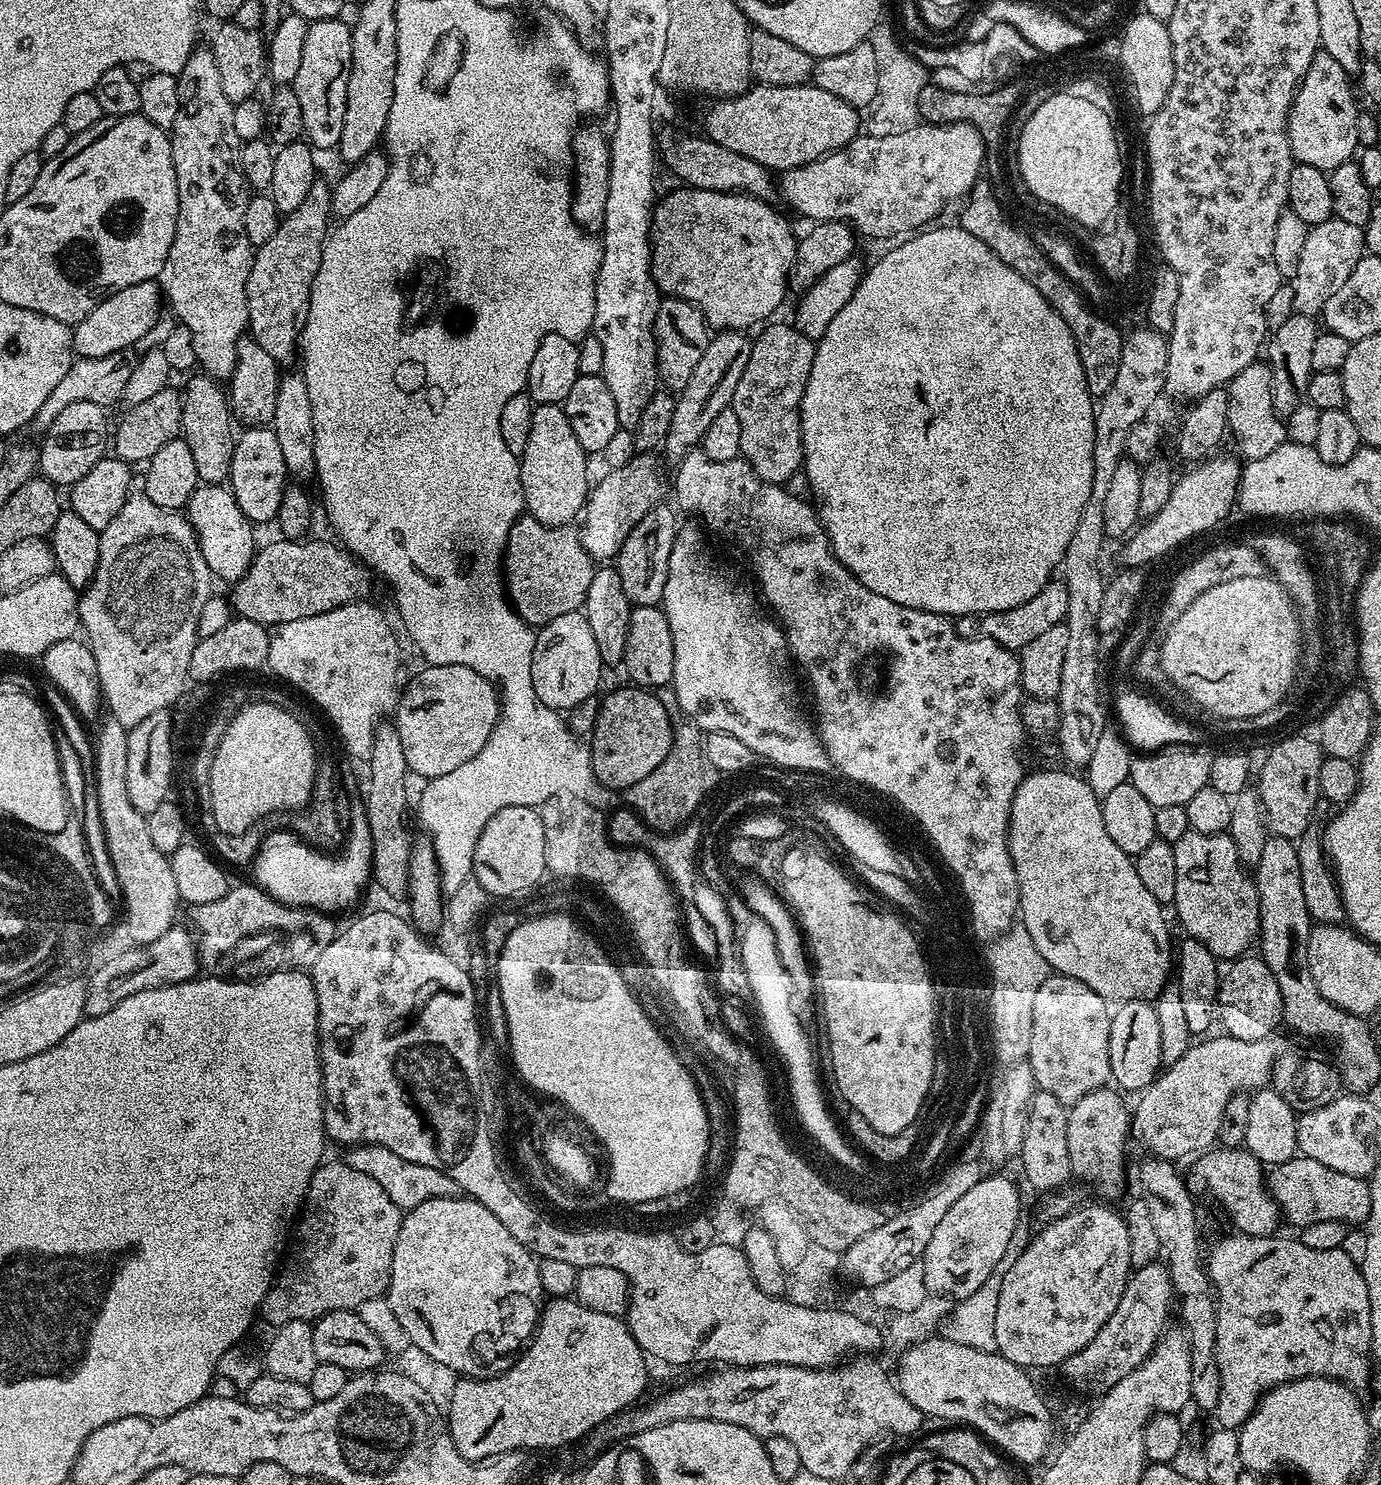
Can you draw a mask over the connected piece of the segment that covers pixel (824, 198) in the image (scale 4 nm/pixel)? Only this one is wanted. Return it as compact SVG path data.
M920 122L916 128L905 130L902 134L891 134L886 137L872 137L867 134L857 134L846 146L842 146L837 152L824 156L821 160L810 162L806 166L798 166L783 173L778 180L778 192L784 195L784 200L800 216L809 216L809 221L819 222L822 220L841 220L843 224L852 225L853 229L861 237L873 236L876 240L888 240L891 236L899 237L901 234L912 234L917 230L923 229L947 204L963 201L968 195L968 191L976 185L976 181L981 179L982 172L980 167L984 164L984 151L986 145L982 134L974 126L969 124L926 124Z

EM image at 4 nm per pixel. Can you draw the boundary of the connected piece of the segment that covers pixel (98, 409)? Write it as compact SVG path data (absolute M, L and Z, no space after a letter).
M70 402L70 406L66 406L66 410L62 410L62 414L58 414L47 432L43 433L41 440L44 441L39 441L39 475L51 484L71 486L78 482L78 478L90 474L92 467L105 459L110 444L108 414L105 408L94 402Z

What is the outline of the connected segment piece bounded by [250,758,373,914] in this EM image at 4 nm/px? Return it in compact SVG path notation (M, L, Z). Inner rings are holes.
M348 758L338 760L336 770L339 781L344 784L348 798L348 812L350 822L346 824L346 835L342 844L342 852L338 856L332 856L330 852L325 852L306 843L292 830L272 830L264 837L260 850L256 853L255 859L250 864L252 870L251 879L257 888L270 893L278 902L289 904L295 908L313 908L325 914L336 914L338 910L350 907L360 896L364 886L371 881L373 842L370 835L369 819L366 818L366 806L363 797L362 782L358 780L355 763Z

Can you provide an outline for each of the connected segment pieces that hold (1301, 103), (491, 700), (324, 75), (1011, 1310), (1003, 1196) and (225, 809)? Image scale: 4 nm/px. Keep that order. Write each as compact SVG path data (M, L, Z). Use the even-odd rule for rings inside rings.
M1317 54L1310 70L1306 70L1306 74L1300 79L1300 87L1296 89L1296 96L1292 99L1292 108L1288 111L1288 141L1295 163L1314 166L1318 170L1331 174L1335 168L1357 155L1355 152L1361 147L1356 125L1357 97L1354 95L1353 81L1351 84L1348 80L1351 80L1349 73L1344 72L1342 66L1338 66L1334 58L1323 54Z
M457 664L424 666L401 691L394 713L409 773L430 781L470 762L486 746L499 717L500 693L478 670Z
M344 18L314 20L306 30L306 43L302 49L302 67L292 88L302 105L304 136L313 149L332 148L342 138L342 117L346 115L346 86L350 82L352 65L352 24Z
M1105 1203L1092 1204L1089 1208L1080 1208L1065 1213L1064 1216L1058 1217L1056 1220L1045 1223L1044 1229L1040 1233L1033 1235L1029 1239L1028 1244L1019 1249L1016 1260L1010 1266L1010 1270L1004 1272L1002 1278L1002 1290L998 1293L998 1314L994 1318L994 1338L996 1339L996 1351L1004 1356L1010 1362L1014 1362L1018 1367L1025 1370L1033 1370L1032 1368L1052 1368L1063 1364L1066 1358L1070 1358L1070 1354L1078 1354L1078 1350L1082 1350L1082 1346L1086 1346L1094 1338L1094 1334L1098 1334L1098 1330L1102 1330L1102 1326L1106 1326L1110 1314L1114 1314L1118 1302L1122 1302L1122 1290L1126 1290L1128 1285L1128 1277L1132 1275L1134 1269L1132 1259L1130 1258L1130 1234L1126 1234L1126 1222L1123 1215L1119 1211L1115 1212L1112 1206Z
M985 1175L974 1186L970 1186L970 1190L966 1190L966 1194L962 1194L962 1198L958 1198L958 1202L950 1206L950 1210L946 1210L942 1222L938 1222L938 1227L934 1229L934 1234L924 1251L922 1263L929 1293L967 1294L978 1290L978 1286L982 1286L982 1282L986 1282L986 1278L990 1278L990 1274L997 1271L998 1262L1010 1248L1010 1238L1021 1222L1020 1192L1016 1189L1014 1181L1007 1180L1004 1176Z
M277 704L245 705L230 722L214 754L206 791L217 833L238 835L271 811L294 812L308 807L316 784L318 753L307 730Z

